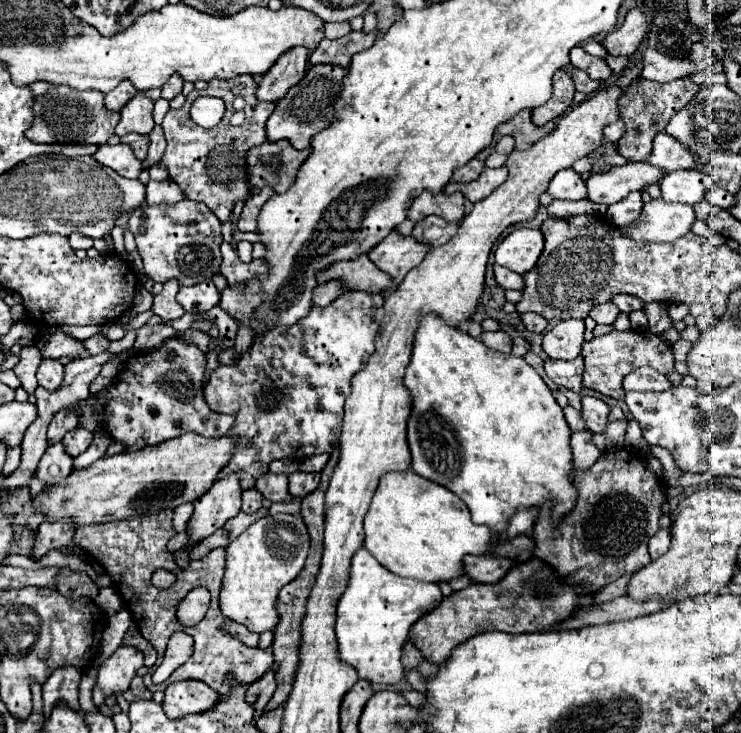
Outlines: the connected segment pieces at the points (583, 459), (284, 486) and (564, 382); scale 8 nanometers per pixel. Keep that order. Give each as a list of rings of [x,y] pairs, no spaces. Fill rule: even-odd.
[[[590,430],[572,434],[572,456],[574,456],[574,466],[580,470],[594,466],[594,462],[600,456],[600,450],[592,444],[592,432]]]
[[[264,474],[258,482],[256,482],[256,490],[262,492],[264,498],[268,498],[270,502],[288,502],[292,500],[292,496],[288,494],[288,476],[284,474]]]
[[[578,356],[572,362],[562,362],[562,360],[546,360],[544,362],[546,376],[556,384],[566,390],[580,392],[582,390],[582,370],[584,370],[584,360]]]

